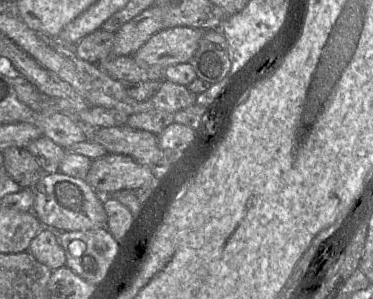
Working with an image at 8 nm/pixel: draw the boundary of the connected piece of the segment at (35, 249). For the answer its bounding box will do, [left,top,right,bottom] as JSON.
[28,229,66,270]

